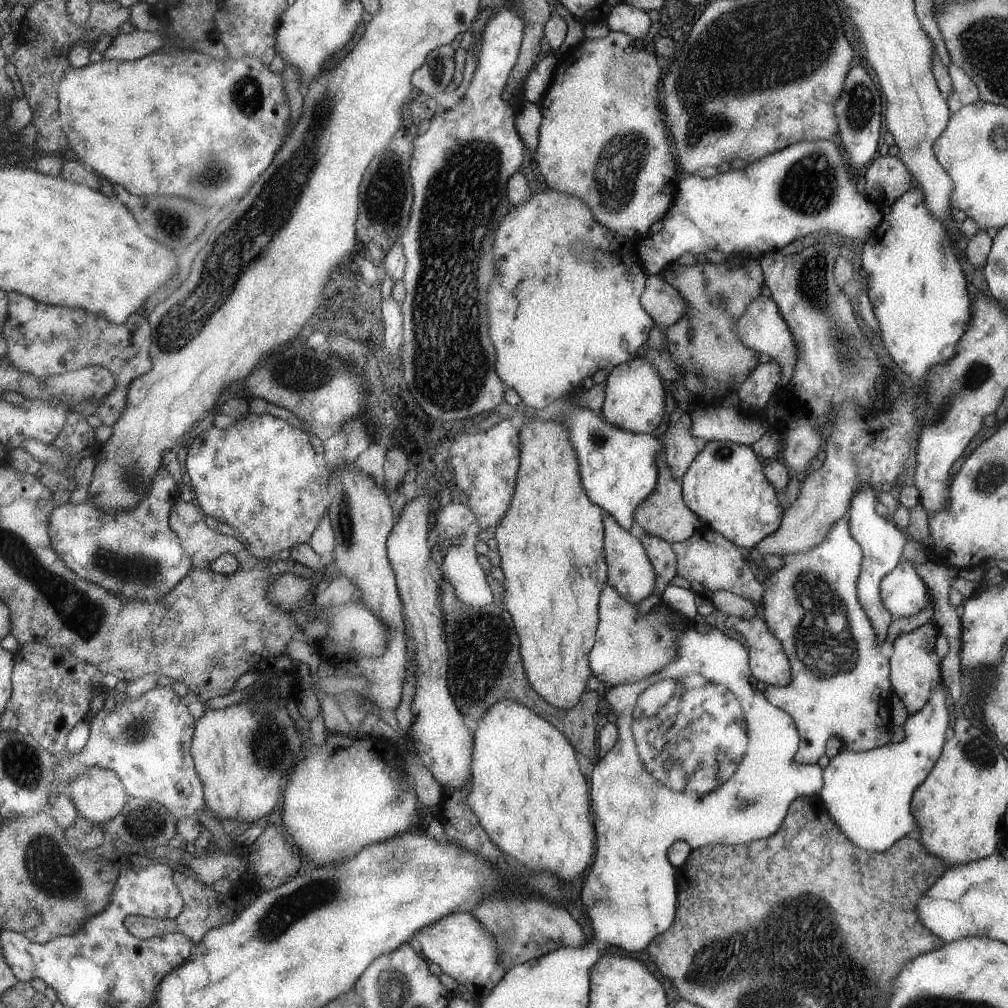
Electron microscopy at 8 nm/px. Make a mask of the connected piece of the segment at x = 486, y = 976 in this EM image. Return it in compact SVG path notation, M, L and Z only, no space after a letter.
M450 912L438 918L438 921L419 929L412 942L428 961L437 964L443 973L464 986L466 996L477 1002L494 989L506 970L497 961L494 938L469 912Z

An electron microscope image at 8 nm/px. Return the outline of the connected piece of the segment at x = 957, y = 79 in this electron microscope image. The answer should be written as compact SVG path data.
M949 63L946 71L950 76L952 84L952 89L947 95L949 112L954 113L962 106L979 100L977 87L975 87L975 84L971 81L971 77L962 68L955 66L953 63Z

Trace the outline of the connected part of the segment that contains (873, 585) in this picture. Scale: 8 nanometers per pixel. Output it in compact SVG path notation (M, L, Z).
M863 483L858 486L854 496L850 498L846 516L848 517L850 535L855 539L855 542L858 542L862 549L861 572L857 580L858 601L861 603L862 609L874 627L876 641L880 646L885 641L887 629L891 628L889 622L891 622L892 616L889 616L889 611L883 606L879 587L882 578L890 570L893 570L895 565L901 560L902 550L909 538L893 522L889 522L887 518L875 514L873 508L875 508L875 494L869 488L869 483Z

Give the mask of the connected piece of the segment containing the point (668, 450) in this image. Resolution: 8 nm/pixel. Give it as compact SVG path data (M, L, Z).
M676 406L670 412L668 420L666 430L657 438L663 445L662 452L666 456L671 474L680 481L689 463L697 456L699 448L690 433L691 421L688 412Z

